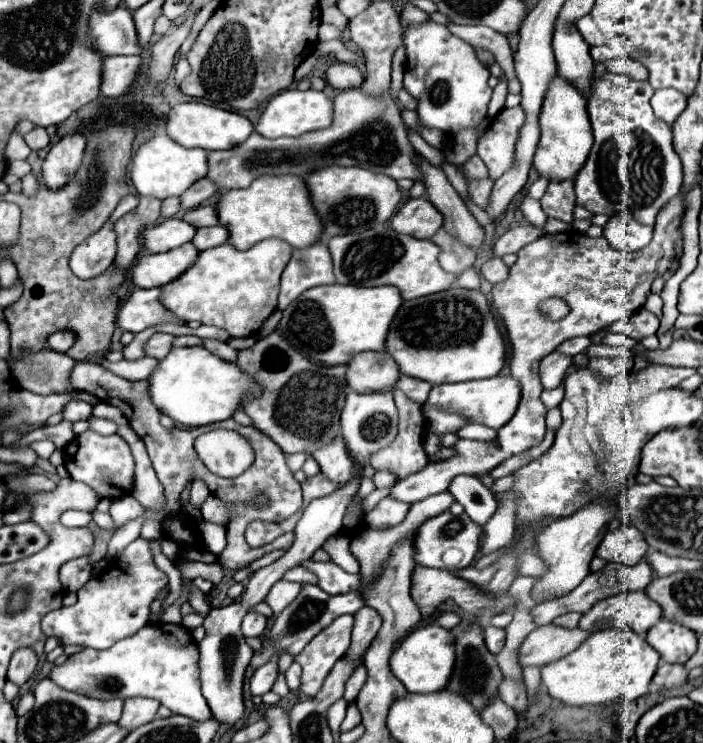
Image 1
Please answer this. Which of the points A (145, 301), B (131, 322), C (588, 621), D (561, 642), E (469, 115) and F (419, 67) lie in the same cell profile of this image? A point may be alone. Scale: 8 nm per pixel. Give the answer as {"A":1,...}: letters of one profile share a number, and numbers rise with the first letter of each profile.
{"A":1,"B":1,"C":2,"D":3,"E":4,"F":4}

